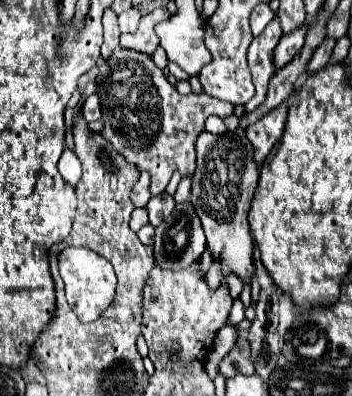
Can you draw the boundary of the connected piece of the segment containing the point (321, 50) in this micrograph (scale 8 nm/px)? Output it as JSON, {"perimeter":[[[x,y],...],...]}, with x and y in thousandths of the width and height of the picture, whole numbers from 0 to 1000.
{"perimeter":[[[923,101],[923,106],[889,131],[889,146],[878,152],[878,167],[866,172],[866,192],[889,187],[889,182],[901,182],[901,177],[918,177],[918,172],[935,162],[946,116],[952,116],[952,101]]]}

